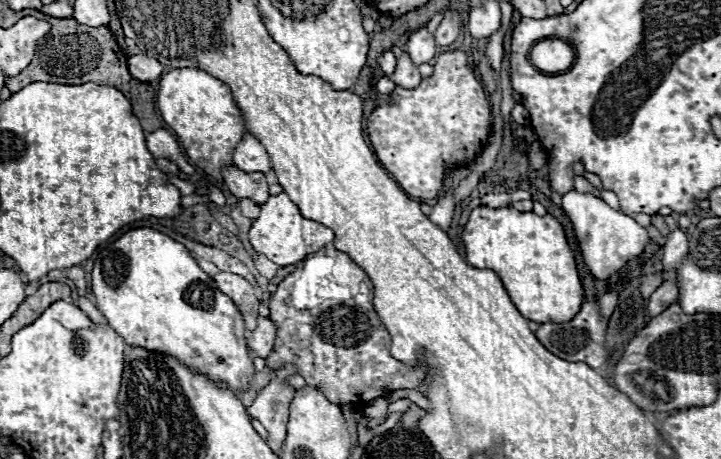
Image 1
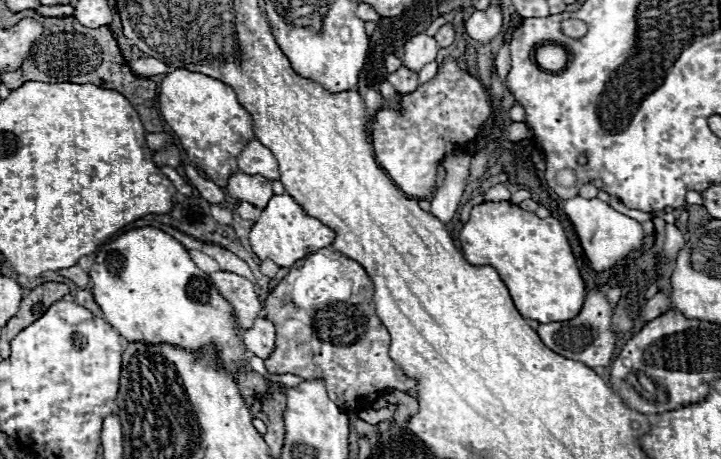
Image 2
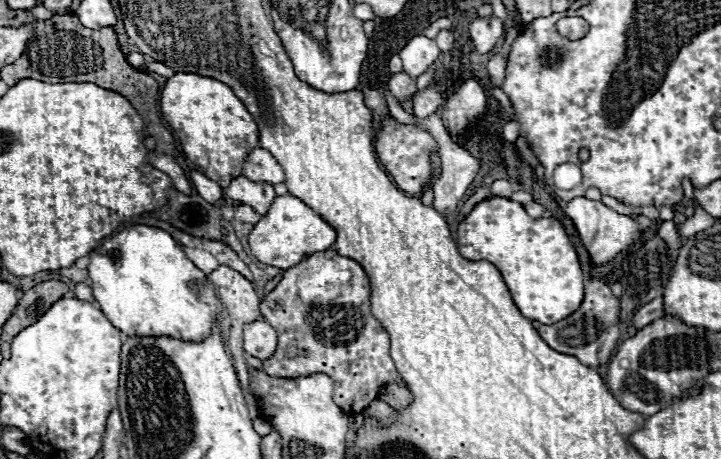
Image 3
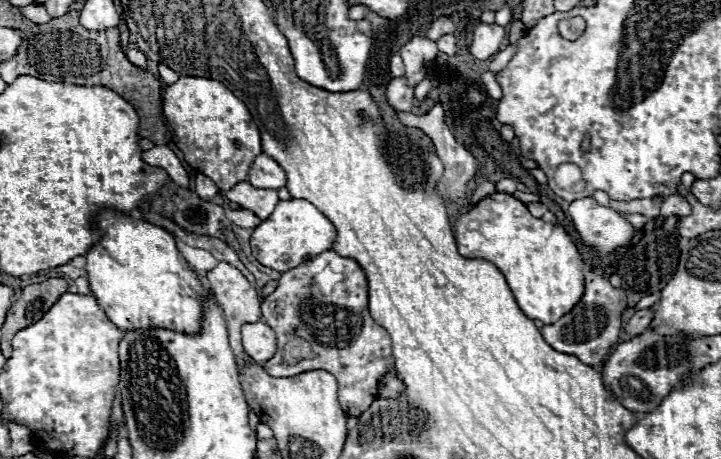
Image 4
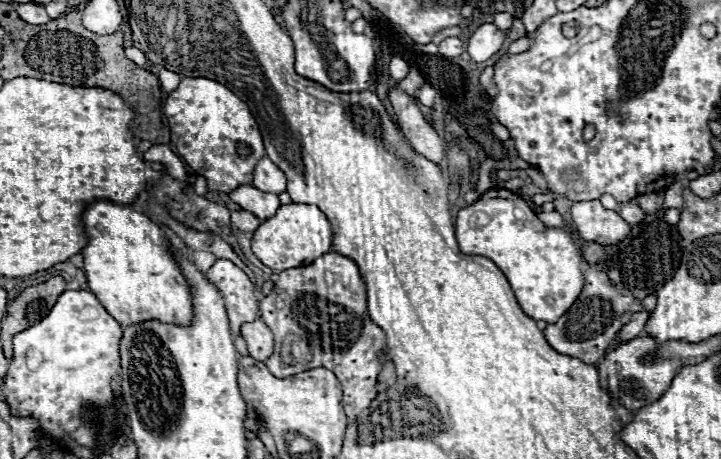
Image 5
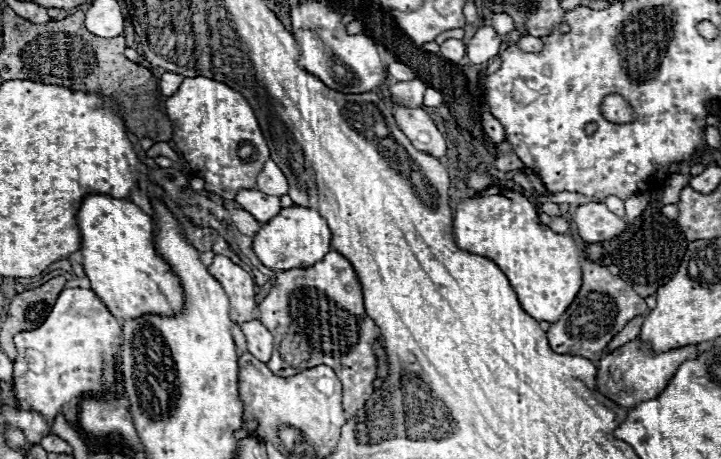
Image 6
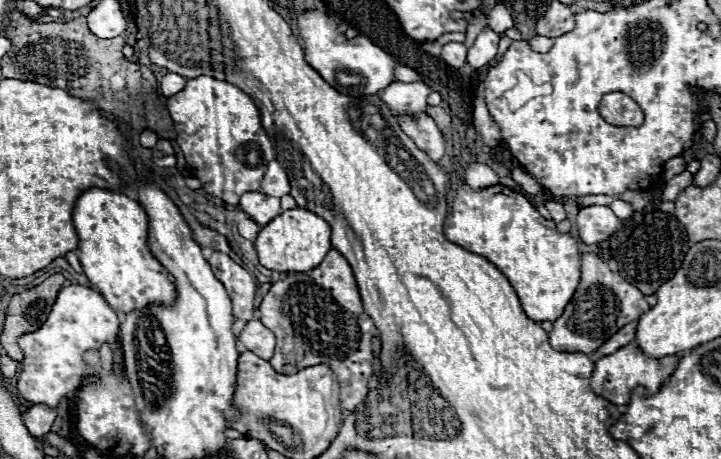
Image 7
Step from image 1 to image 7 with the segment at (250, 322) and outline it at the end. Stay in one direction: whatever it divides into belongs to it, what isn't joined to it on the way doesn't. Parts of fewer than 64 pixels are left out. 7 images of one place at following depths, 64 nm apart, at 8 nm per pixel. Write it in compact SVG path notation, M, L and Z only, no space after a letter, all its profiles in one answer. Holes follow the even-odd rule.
M214 252L210 258L210 268L214 276L226 286L226 292L232 300L232 314L238 320L252 320L254 316L254 292L256 282L242 266L238 266L230 256Z

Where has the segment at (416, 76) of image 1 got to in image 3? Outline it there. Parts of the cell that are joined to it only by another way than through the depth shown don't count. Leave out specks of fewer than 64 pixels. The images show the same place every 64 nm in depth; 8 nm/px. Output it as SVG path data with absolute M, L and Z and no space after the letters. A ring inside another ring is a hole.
M400 72L400 74L392 74L390 80L388 80L388 88L390 92L394 94L394 98L404 104L410 100L410 96L418 90L416 88L416 80L412 76L408 76L406 72Z

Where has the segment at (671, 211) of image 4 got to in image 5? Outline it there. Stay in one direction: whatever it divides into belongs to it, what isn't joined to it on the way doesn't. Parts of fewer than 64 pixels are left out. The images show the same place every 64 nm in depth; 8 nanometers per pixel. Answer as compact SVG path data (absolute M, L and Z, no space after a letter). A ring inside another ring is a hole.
M676 180L672 184L672 188L668 188L668 192L664 196L664 210L670 210L670 208L684 210L684 198L682 198L682 184L680 184L680 180Z

